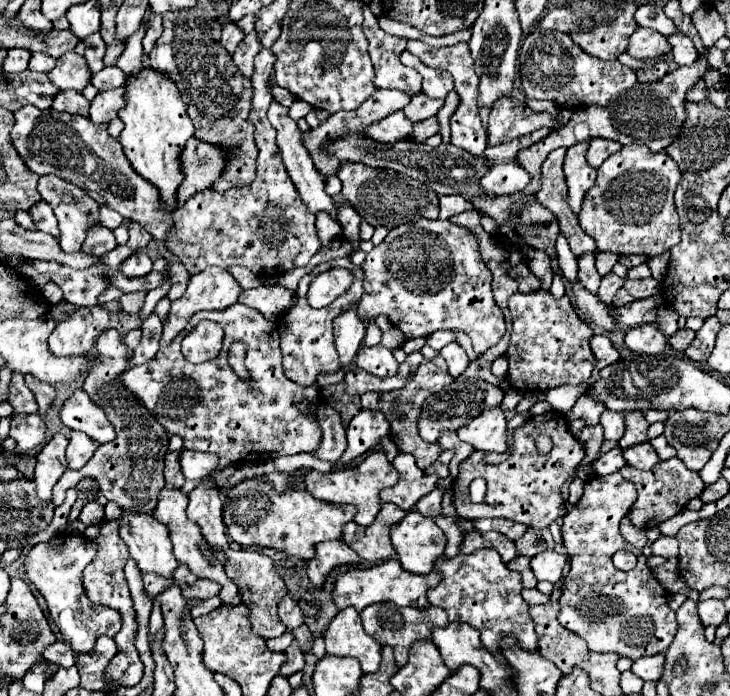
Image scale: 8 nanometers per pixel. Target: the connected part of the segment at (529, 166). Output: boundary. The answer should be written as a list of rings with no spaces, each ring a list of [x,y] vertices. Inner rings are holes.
[[[699,54],[697,62],[691,66],[679,66],[677,70],[673,70],[671,74],[667,74],[663,80],[653,82],[653,84],[637,84],[635,88],[629,88],[627,92],[621,92],[619,96],[615,96],[615,100],[611,100],[611,104],[607,108],[599,108],[599,106],[591,106],[591,108],[583,108],[577,110],[571,120],[559,128],[553,130],[547,138],[539,140],[537,144],[533,144],[527,150],[521,150],[517,156],[517,162],[521,164],[521,168],[525,168],[533,178],[525,188],[525,194],[535,194],[539,190],[539,180],[541,180],[541,164],[547,158],[547,154],[559,146],[573,146],[579,142],[589,142],[591,138],[599,136],[599,138],[607,138],[607,140],[615,140],[621,144],[645,144],[651,152],[665,152],[665,148],[669,148],[669,144],[679,138],[679,130],[685,124],[685,98],[687,92],[699,82],[703,80],[705,72],[709,70],[709,62],[707,62],[707,54]]]

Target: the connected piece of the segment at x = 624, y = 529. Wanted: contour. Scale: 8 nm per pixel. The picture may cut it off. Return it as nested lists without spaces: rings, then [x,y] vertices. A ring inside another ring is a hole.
[[[629,514],[623,516],[623,520],[621,520],[621,534],[623,534],[623,538],[625,538],[629,544],[633,544],[633,546],[639,548],[639,550],[641,550],[641,548],[645,546],[645,542],[647,542],[647,538],[645,538],[645,530],[635,528],[635,526],[631,524]]]

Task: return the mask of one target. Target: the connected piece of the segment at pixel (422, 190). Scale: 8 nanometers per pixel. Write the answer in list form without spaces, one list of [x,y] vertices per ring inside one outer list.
[[[343,162],[337,176],[343,182],[343,198],[359,212],[359,216],[365,222],[369,222],[375,228],[385,226],[387,230],[391,230],[399,224],[415,222],[419,218],[435,220],[439,214],[437,194],[431,192],[431,188],[427,188],[425,184],[419,184],[419,180],[411,180],[409,176],[403,176],[399,172]]]

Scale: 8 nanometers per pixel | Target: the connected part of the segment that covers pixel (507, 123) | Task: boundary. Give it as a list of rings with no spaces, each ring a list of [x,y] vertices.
[[[503,98],[497,100],[489,114],[487,124],[487,144],[497,146],[503,142],[509,142],[513,138],[521,138],[525,134],[531,134],[537,128],[557,128],[557,122],[551,120],[549,114],[533,112],[525,102]]]

